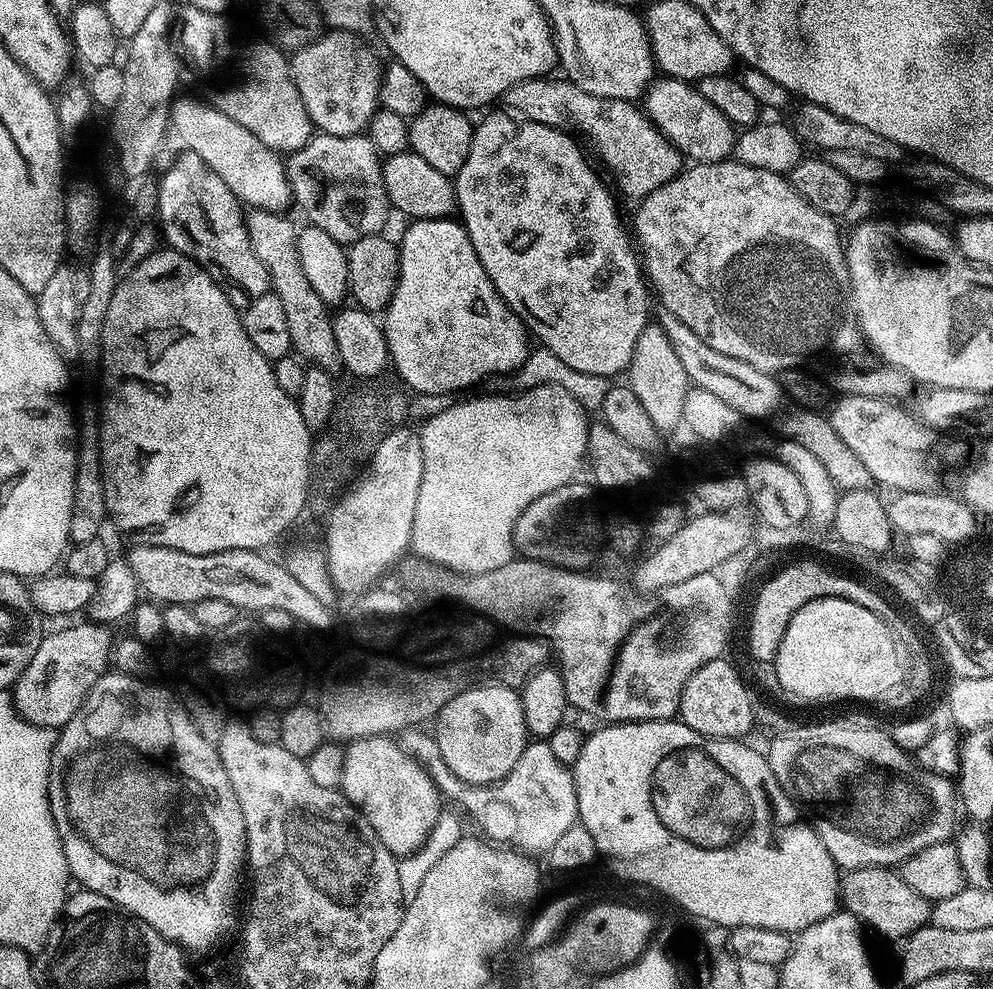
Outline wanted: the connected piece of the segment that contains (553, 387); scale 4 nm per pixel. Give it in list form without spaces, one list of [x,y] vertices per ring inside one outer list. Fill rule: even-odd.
[[[542,382],[530,390],[521,392],[519,396],[499,396],[498,398],[482,397],[474,401],[468,401],[458,406],[450,406],[442,410],[426,426],[422,426],[415,433],[416,441],[416,470],[412,476],[412,484],[418,489],[417,501],[414,502],[411,551],[417,552],[424,560],[429,560],[429,565],[444,568],[461,576],[474,576],[486,574],[486,570],[498,570],[498,566],[506,566],[506,562],[514,559],[512,546],[512,531],[526,506],[534,502],[534,498],[542,498],[542,494],[550,494],[550,490],[558,490],[568,479],[568,471],[572,468],[572,459],[584,448],[588,440],[588,424],[586,413],[580,403],[563,386],[554,382]]]

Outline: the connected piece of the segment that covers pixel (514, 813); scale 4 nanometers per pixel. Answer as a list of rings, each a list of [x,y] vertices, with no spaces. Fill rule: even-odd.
[[[420,726],[404,729],[398,736],[400,747],[406,749],[426,769],[445,801],[457,800],[472,815],[473,822],[485,832],[481,833],[489,841],[522,852],[525,856],[540,858],[552,849],[554,842],[558,842],[558,837],[561,834],[570,830],[572,824],[577,823],[576,787],[574,786],[571,767],[558,762],[558,758],[554,758],[550,746],[546,742],[530,742],[527,744],[522,750],[522,758],[518,758],[518,762],[514,762],[514,770],[510,770],[510,774],[506,778],[502,778],[493,784],[467,784],[452,773],[450,766],[446,766],[446,762],[442,762],[442,752],[438,750],[435,735],[431,731],[424,731],[428,730]]]

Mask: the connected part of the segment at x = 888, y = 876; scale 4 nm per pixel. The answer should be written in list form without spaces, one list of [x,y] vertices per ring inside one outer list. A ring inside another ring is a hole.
[[[853,868],[843,873],[840,881],[840,899],[843,907],[861,925],[873,928],[889,942],[895,942],[914,930],[923,928],[930,920],[930,902],[922,898],[892,868]]]

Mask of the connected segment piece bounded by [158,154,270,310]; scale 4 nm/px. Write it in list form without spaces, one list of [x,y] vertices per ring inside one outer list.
[[[185,154],[173,168],[169,167],[165,171],[160,183],[159,208],[158,222],[164,228],[164,240],[173,248],[182,250],[182,254],[190,254],[190,258],[197,260],[211,274],[214,282],[218,282],[218,286],[226,290],[226,298],[230,298],[237,309],[242,310],[250,302],[254,302],[254,298],[269,291],[266,266],[262,266],[258,254],[254,254],[252,239],[248,234],[250,226],[246,220],[244,222],[243,205],[240,205],[238,198],[234,198],[234,194],[230,194],[226,182],[222,182],[222,178],[218,178],[218,174],[214,174],[214,170],[210,170],[210,166],[202,162],[202,158]]]

